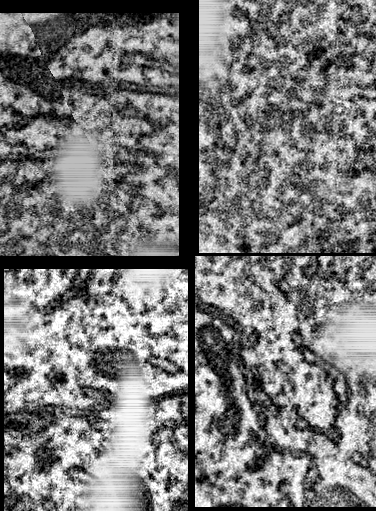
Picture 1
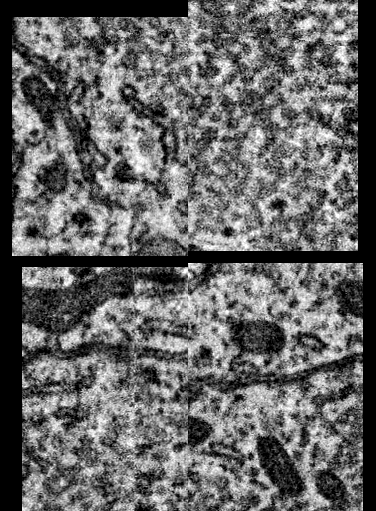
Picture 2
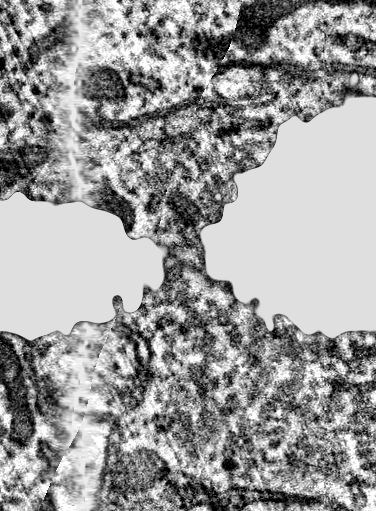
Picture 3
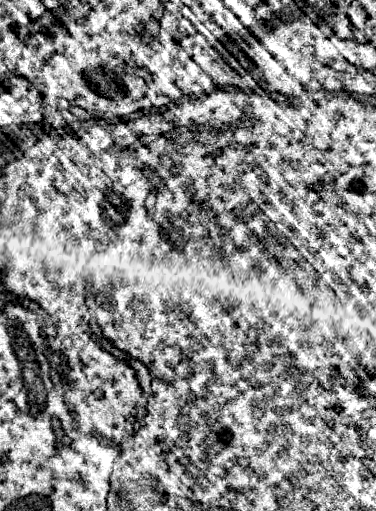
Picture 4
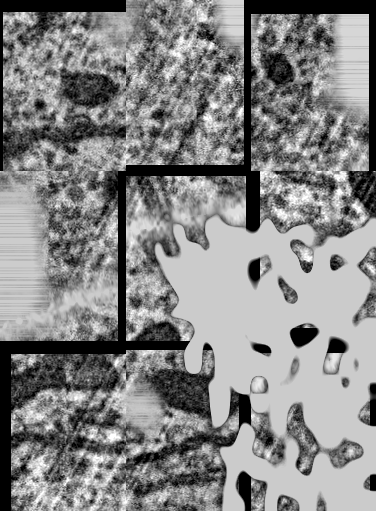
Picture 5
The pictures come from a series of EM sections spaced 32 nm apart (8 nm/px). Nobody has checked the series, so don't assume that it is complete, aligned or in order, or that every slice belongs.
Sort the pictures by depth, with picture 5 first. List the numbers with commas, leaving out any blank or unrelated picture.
5, 2, 1, 3, 4

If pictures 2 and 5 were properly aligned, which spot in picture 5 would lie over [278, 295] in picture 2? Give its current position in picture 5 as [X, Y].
[112, 48]

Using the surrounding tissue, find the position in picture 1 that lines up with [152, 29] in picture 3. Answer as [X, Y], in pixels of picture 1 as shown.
[169, 310]

